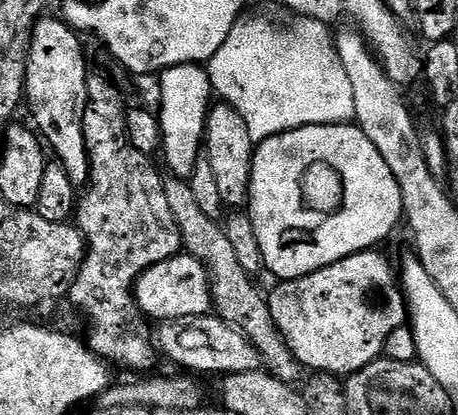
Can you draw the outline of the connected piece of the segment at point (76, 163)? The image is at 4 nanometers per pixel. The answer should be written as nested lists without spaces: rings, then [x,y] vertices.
[[[44,16],[35,23],[27,52],[25,106],[26,109],[31,109],[30,121],[41,135],[42,141],[49,147],[50,153],[62,164],[65,172],[69,172],[69,180],[73,180],[77,188],[83,188],[91,177],[83,131],[89,67],[79,41],[80,35],[72,30],[62,17]]]

